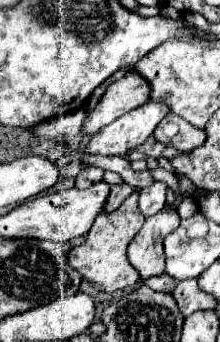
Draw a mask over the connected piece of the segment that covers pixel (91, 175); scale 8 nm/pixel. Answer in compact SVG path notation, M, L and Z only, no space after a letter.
M85 167L85 169L77 175L77 179L75 179L75 187L77 187L77 189L87 189L87 187L91 187L93 183L97 183L97 181L101 181L101 179L103 179L103 169Z

